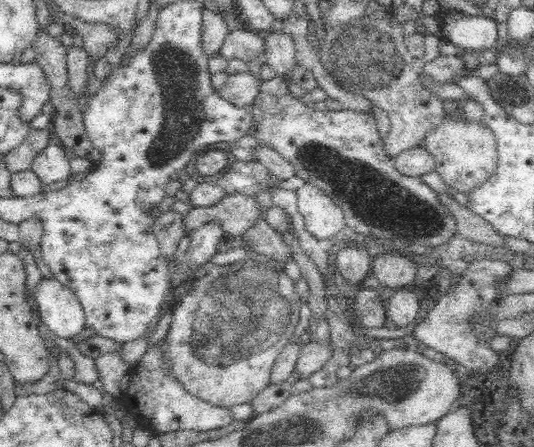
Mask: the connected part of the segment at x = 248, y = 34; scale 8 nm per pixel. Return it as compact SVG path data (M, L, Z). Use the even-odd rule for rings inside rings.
M241 26L227 33L223 46L220 48L220 54L223 58L228 61L237 58L245 63L262 52L265 52L263 38Z

